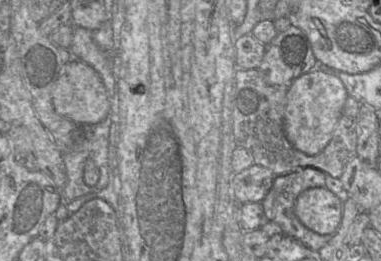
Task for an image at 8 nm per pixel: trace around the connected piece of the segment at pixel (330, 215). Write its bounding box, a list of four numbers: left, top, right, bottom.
[295,188,342,236]

